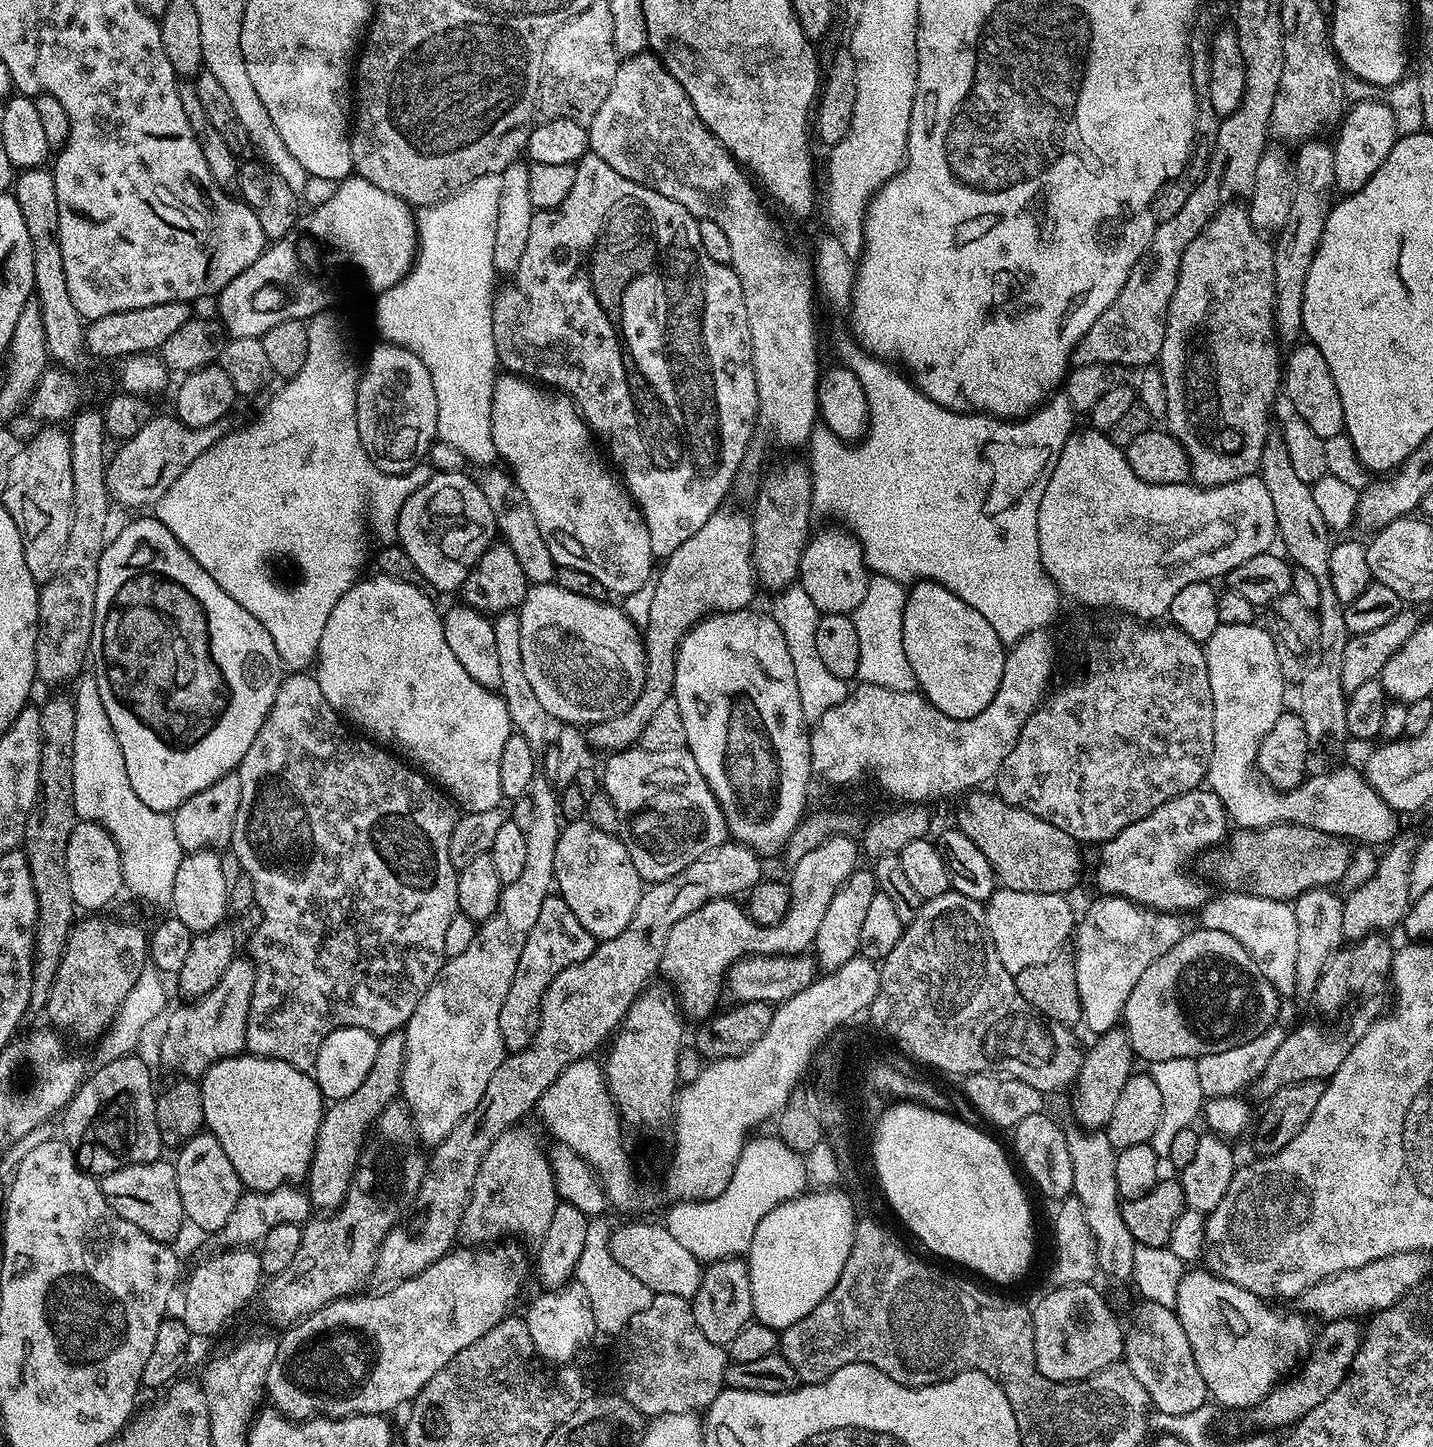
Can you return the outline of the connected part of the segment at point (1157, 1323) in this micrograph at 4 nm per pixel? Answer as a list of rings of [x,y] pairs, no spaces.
[[[1141,1299],[1139,1303],[1132,1312],[1132,1325],[1127,1325],[1124,1333],[1123,1363],[1138,1382],[1146,1386],[1151,1407],[1157,1413],[1185,1416],[1205,1407],[1209,1399],[1208,1388],[1194,1362],[1190,1338],[1186,1338],[1186,1330],[1182,1330],[1176,1309],[1162,1306],[1157,1300]]]

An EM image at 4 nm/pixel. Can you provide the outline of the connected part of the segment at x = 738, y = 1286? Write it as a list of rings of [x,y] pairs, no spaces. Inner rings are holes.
[[[744,1258],[713,1260],[703,1269],[701,1285],[690,1300],[694,1322],[710,1342],[726,1346],[738,1335],[738,1330],[753,1319],[752,1287],[748,1261]]]

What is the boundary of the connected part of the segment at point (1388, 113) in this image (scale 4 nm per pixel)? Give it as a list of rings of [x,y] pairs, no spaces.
[[[1364,100],[1361,104],[1356,104],[1347,109],[1345,111],[1342,119],[1339,121],[1338,129],[1340,128],[1340,133],[1337,134],[1336,140],[1334,139],[1334,143],[1332,144],[1332,149],[1334,150],[1334,178],[1336,179],[1336,188],[1344,194],[1355,194],[1360,192],[1366,186],[1366,182],[1370,182],[1370,178],[1374,178],[1374,174],[1379,170],[1382,166],[1382,162],[1386,162],[1386,158],[1390,154],[1390,150],[1397,144],[1398,142],[1398,133],[1396,130],[1396,119],[1394,118],[1394,114],[1392,113],[1392,108],[1386,102],[1381,102],[1380,104],[1376,100]]]

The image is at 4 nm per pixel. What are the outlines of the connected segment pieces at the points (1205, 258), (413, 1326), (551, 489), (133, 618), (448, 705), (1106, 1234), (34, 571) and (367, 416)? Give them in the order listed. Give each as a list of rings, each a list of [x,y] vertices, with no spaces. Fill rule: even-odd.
[[[1233,202],[1225,204],[1217,212],[1215,218],[1210,220],[1208,225],[1200,231],[1198,238],[1194,238],[1190,242],[1190,246],[1186,246],[1186,250],[1180,259],[1178,282],[1174,294],[1170,298],[1168,317],[1164,327],[1164,341],[1158,357],[1158,367],[1162,378],[1166,382],[1167,431],[1171,432],[1178,443],[1186,450],[1191,479],[1193,481],[1196,479],[1195,483],[1200,486],[1211,486],[1213,484],[1227,486],[1235,480],[1257,475],[1260,470],[1262,450],[1266,446],[1270,435],[1268,415],[1272,412],[1272,403],[1276,400],[1276,391],[1279,393],[1282,388],[1282,352],[1280,356],[1281,345],[1278,343],[1274,314],[1272,313],[1276,301],[1276,287],[1274,286],[1275,253],[1276,249],[1273,241],[1254,226],[1254,222],[1248,217],[1247,207],[1243,203]]]
[[[496,1242],[488,1246],[460,1246],[455,1250],[448,1252],[438,1262],[434,1262],[422,1274],[410,1277],[409,1280],[401,1280],[393,1283],[385,1292],[376,1292],[373,1296],[358,1296],[360,1294],[349,1294],[341,1299],[332,1300],[326,1306],[314,1310],[309,1316],[303,1316],[295,1324],[283,1329],[279,1337],[274,1362],[270,1362],[270,1374],[266,1385],[266,1396],[269,1401],[284,1413],[290,1420],[297,1422],[310,1420],[319,1415],[321,1416],[379,1416],[389,1414],[395,1410],[399,1404],[407,1405],[416,1399],[416,1396],[442,1370],[457,1356],[466,1346],[478,1342],[482,1334],[486,1334],[505,1316],[509,1315],[512,1303],[516,1300],[516,1295],[520,1292],[520,1287],[524,1284],[524,1275],[530,1272],[530,1264],[524,1261],[524,1252],[519,1248],[519,1243]]]
[[[515,374],[497,375],[496,386],[492,389],[492,437],[497,457],[509,464],[512,476],[525,492],[541,537],[545,539],[557,566],[586,570],[586,574],[602,582],[605,593],[617,592],[620,598],[637,591],[650,578],[654,557],[644,515],[629,496],[627,488],[614,475],[613,469],[600,461],[592,445],[593,433],[571,396],[537,386]]]
[[[159,518],[151,519],[130,521],[117,536],[115,533],[104,545],[104,553],[98,566],[98,586],[94,602],[90,672],[98,682],[98,694],[122,750],[126,774],[130,778],[130,786],[134,786],[134,794],[138,794],[138,798],[142,798],[142,802],[150,806],[150,810],[171,813],[183,800],[198,794],[198,790],[206,790],[206,786],[218,782],[218,778],[240,765],[262,722],[268,717],[276,691],[280,689],[282,665],[278,650],[274,642],[269,640],[268,631],[262,626],[262,622],[258,622],[254,614],[238,606],[238,602],[234,602],[234,598],[230,598],[230,594],[226,594],[226,590],[222,590],[222,586],[218,586],[218,582],[214,582],[214,578],[210,578],[210,574],[202,570],[202,566],[198,566],[195,558],[180,545],[178,538],[174,538],[174,534]]]
[[[379,574],[373,576],[373,580],[367,580],[367,578],[357,580],[350,591],[342,594],[342,598],[338,598],[338,606],[334,606],[334,610],[330,610],[330,618],[326,618],[326,630],[322,630],[322,638],[318,641],[318,663],[315,665],[315,668],[317,668],[314,668],[314,675],[322,686],[322,694],[326,694],[326,702],[330,702],[330,706],[336,709],[341,717],[351,721],[357,729],[365,728],[365,730],[360,730],[367,733],[373,741],[383,741],[388,746],[397,744],[398,747],[405,748],[417,760],[415,763],[464,812],[483,814],[486,810],[496,808],[499,805],[499,800],[502,800],[500,763],[503,758],[503,747],[506,746],[507,740],[514,733],[512,719],[508,713],[508,708],[504,705],[503,695],[497,694],[493,689],[482,687],[478,682],[474,682],[474,678],[470,678],[470,674],[466,674],[462,662],[458,662],[458,658],[454,658],[454,650],[450,650],[450,646],[446,646],[446,634],[444,633],[441,613],[439,611],[436,613],[436,608],[432,605],[431,598],[427,596],[429,594],[427,591],[418,589],[412,584],[407,584],[405,580],[392,580],[388,576]]]
[[[1077,1130],[1067,1133],[1068,1149],[1070,1150],[1070,1162],[1074,1166],[1074,1195],[1082,1202],[1082,1208],[1086,1210],[1086,1222],[1090,1222],[1090,1230],[1094,1234],[1096,1243],[1096,1257],[1100,1263],[1099,1271],[1116,1280],[1132,1280],[1134,1270],[1134,1250],[1137,1248],[1136,1239],[1130,1234],[1126,1222],[1120,1213],[1122,1201],[1118,1196],[1118,1181],[1114,1179],[1114,1166],[1116,1165],[1117,1150],[1112,1148],[1111,1142],[1100,1130]]]
[[[60,426],[41,428],[44,429],[29,444],[27,441],[24,476],[17,475],[14,486],[9,486],[2,494],[2,507],[12,515],[18,526],[20,537],[23,538],[22,554],[32,579],[37,585],[43,586],[56,571],[59,557],[66,546],[66,538],[70,534],[74,478],[70,470],[71,448],[67,431]]]
[[[376,342],[368,356],[368,369],[365,372],[363,369],[358,376],[356,421],[362,446],[380,471],[387,472],[393,478],[400,478],[420,459],[424,460],[438,436],[438,398],[434,394],[434,382],[430,382],[430,370],[422,366],[422,358],[397,344]]]

